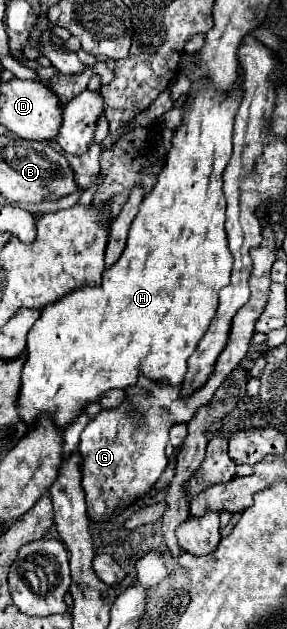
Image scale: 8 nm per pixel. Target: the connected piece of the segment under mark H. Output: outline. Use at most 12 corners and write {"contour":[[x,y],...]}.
{"contour":[[244,75],[192,83],[126,249],[28,333],[20,417],[180,385],[230,283]]}

